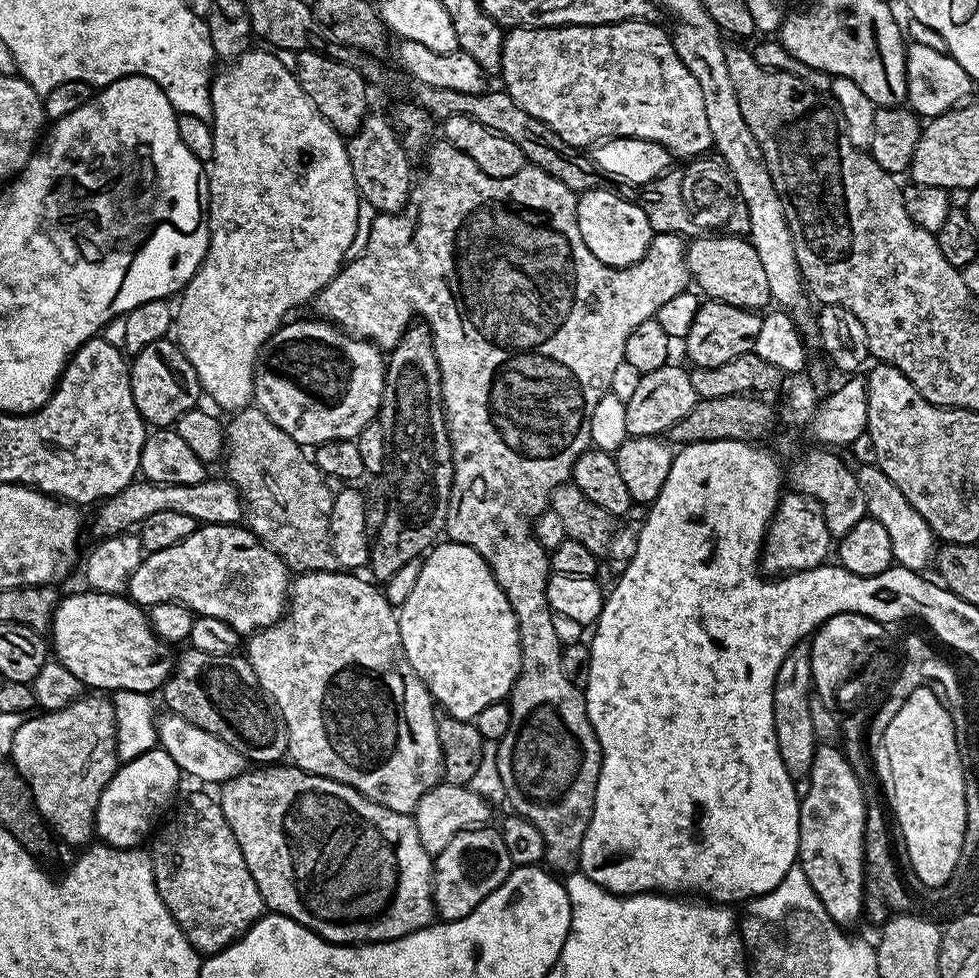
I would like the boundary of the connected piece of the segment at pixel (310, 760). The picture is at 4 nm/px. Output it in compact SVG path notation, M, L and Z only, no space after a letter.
M348 570L334 572L306 572L297 575L290 584L290 599L287 609L274 626L266 626L260 632L251 633L246 640L246 659L262 690L278 706L288 731L288 756L295 767L322 778L330 778L358 790L366 798L378 802L395 812L415 813L422 794L441 783L442 754L438 746L438 726L436 725L437 705L428 693L428 687L418 678L404 653L400 637L400 621L397 609L384 597L383 591L371 579L363 580L360 574Z

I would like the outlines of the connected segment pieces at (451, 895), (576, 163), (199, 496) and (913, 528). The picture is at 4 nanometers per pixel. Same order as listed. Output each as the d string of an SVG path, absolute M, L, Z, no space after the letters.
M495 827L468 828L465 832L454 834L446 850L442 850L442 854L434 858L432 903L435 915L444 922L466 918L489 894L503 888L504 881L511 877L513 871L514 866L510 862L510 854L506 854L506 846L502 843L502 834Z
M425 84L419 85L418 91L418 103L429 116L440 122L451 116L465 116L474 118L474 122L482 122L482 126L510 138L510 142L514 142L514 146L522 150L525 161L531 167L546 170L546 174L558 178L558 182L565 184L571 192L579 194L601 187L602 173L591 155L562 142L562 138L558 138L558 134L554 134L550 126L534 118L534 114L526 114L526 110L522 110L522 106L518 106L518 102L514 102L508 92L485 90L478 94L462 94L458 90L442 90Z
M205 478L202 482L190 486L154 484L145 480L135 480L130 486L124 487L118 495L108 497L94 510L96 512L92 518L90 530L97 539L108 539L125 533L131 529L128 527L132 524L139 525L146 517L163 510L187 514L198 524L237 524L244 516L243 496L236 485L227 478L221 478L221 480Z
M873 464L859 465L855 471L862 486L863 496L866 498L867 515L875 518L885 527L890 535L890 546L893 561L906 569L925 571L927 564L935 557L936 539L926 520L906 501L906 496L898 486L882 474L880 468Z

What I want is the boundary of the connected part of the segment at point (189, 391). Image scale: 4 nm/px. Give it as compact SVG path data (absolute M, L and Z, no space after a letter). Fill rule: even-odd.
M165 338L158 342L150 342L146 350L131 357L128 373L130 390L134 394L134 406L138 406L138 414L143 418L145 425L153 429L175 425L176 420L201 403L199 400L202 400L202 389L198 382L198 374L194 366L190 366L190 358L182 354L175 339Z

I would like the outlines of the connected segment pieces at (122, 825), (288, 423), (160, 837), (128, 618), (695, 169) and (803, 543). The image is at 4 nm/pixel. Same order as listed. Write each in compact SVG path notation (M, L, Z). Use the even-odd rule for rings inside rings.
M162 747L151 748L138 758L123 761L98 800L95 835L111 848L141 847L145 843L143 840L147 841L153 835L154 829L173 807L180 780L180 768Z
M296 320L285 323L260 347L254 366L255 407L261 408L278 426L286 430L294 442L301 446L315 446L335 440L355 440L366 425L377 419L384 389L386 356L371 340L349 336L342 328L329 324L327 320Z
M200 791L204 792L192 792L184 801L181 799L175 805L174 811L155 833L150 855L154 882L166 910L170 910L197 952L211 954L228 948L241 936L245 936L252 925L265 915L266 909L262 894L250 874L250 866L246 866L246 858L242 858L242 850L230 830L230 822L226 822L226 814L222 814L219 799L213 793L212 796L208 793L211 791Z
M83 590L76 592L59 601L52 615L50 629L50 648L55 659L60 661L74 678L84 683L88 690L107 690L109 693L117 692L119 688L134 690L135 692L155 693L167 680L174 667L174 652L154 634L152 627L148 625L148 617L145 609L127 595L106 594Z
M696 158L685 168L673 166L658 178L635 193L636 205L646 214L653 233L669 232L685 238L699 238L705 234L716 234L729 224L729 229L747 230L750 214L740 197L734 178L719 159Z
M785 491L780 504L768 523L768 532L764 536L763 551L772 552L780 544L780 552L784 556L765 555L762 568L768 574L787 574L789 572L805 572L816 568L829 559L828 551L833 551L834 537L830 534L828 523L824 517L824 508L814 498L801 492Z

